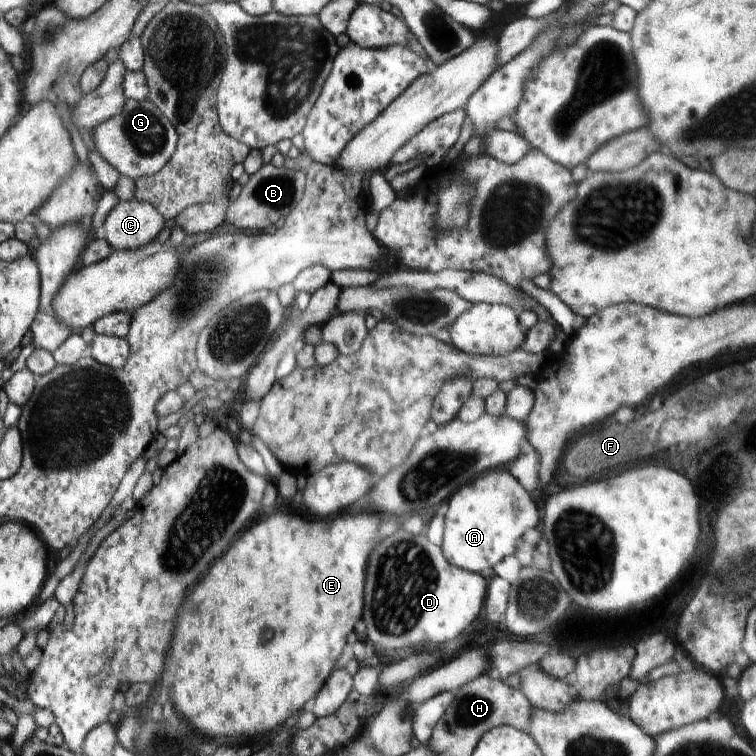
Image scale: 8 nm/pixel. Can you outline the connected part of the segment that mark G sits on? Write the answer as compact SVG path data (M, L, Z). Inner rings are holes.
M126 99L116 116L93 130L95 150L118 170L121 176L136 181L156 174L176 150L178 133L172 122L149 99L142 102Z

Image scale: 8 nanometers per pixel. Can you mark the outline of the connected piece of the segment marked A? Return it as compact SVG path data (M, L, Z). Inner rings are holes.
M507 467L487 471L446 501L442 554L452 566L483 576L496 577L493 567L506 556L514 556L524 532L542 523L535 502Z

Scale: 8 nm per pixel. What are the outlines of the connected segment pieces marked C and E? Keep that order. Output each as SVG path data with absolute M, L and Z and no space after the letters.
M134 198L119 201L103 224L112 249L136 250L154 241L164 228L165 219L149 202Z
M342 512L336 514L332 518L316 518L316 520L308 520L302 516L294 516L294 514L268 514L268 518L260 518L260 522L252 522L252 526L248 526L248 530L240 536L238 544L234 542L220 558L216 558L216 562L212 564L212 568L206 574L206 582L204 578L196 584L196 588L192 588L192 592L188 594L188 598L184 600L180 614L178 614L178 622L176 622L176 630L172 636L172 646L170 646L170 656L174 658L178 670L176 670L176 678L174 678L174 686L172 686L172 698L174 698L174 707L178 714L188 722L192 722L190 726L196 728L196 732L200 734L208 734L208 736L252 736L252 734L262 734L262 732L270 732L270 730L278 727L280 724L293 716L294 713L302 710L302 708L312 708L314 698L320 692L326 679L331 675L332 668L336 664L336 660L340 658L344 646L346 646L346 638L348 634L354 630L354 622L362 616L362 598L364 598L364 570L366 570L366 562L368 556L372 554L374 546L376 546L376 532L378 532L378 524L380 518L376 512Z

